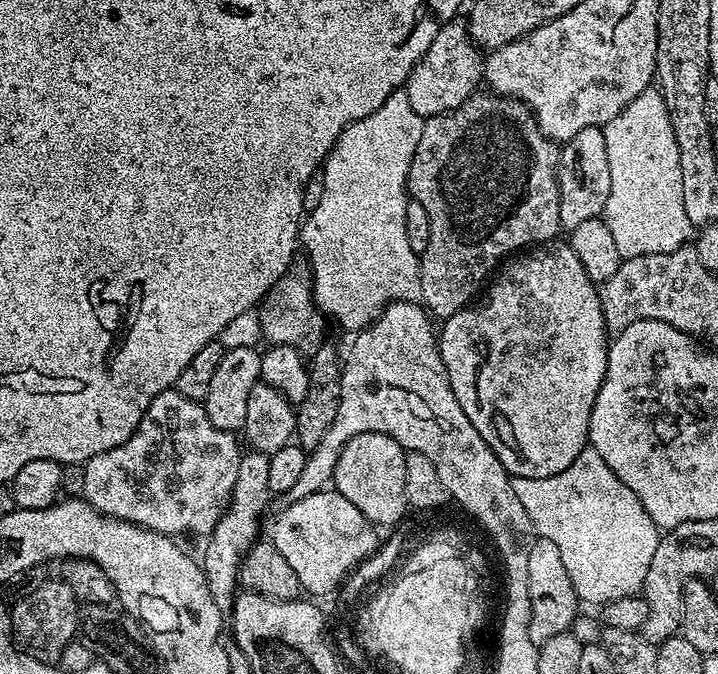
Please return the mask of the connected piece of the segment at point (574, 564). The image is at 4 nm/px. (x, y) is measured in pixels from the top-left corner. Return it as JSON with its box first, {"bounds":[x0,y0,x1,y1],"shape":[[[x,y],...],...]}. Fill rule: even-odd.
{"bounds":[512,447,662,606],"shape":[[[584,447],[562,474],[550,478],[513,476],[512,489],[518,494],[518,502],[522,502],[526,514],[530,514],[535,535],[550,538],[550,542],[558,546],[566,574],[570,574],[570,582],[580,602],[603,606],[614,598],[637,595],[643,589],[646,570],[650,570],[650,558],[654,558],[654,550],[658,550],[662,532],[650,514],[646,514],[642,502],[638,502],[638,494],[634,494],[634,490],[630,490],[630,486],[606,466],[598,450]]]}

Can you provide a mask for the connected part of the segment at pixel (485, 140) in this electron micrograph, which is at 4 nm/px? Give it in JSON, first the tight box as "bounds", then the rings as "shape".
{"bounds":[407,90,561,317],"shape":[[[480,90],[453,112],[425,119],[418,150],[410,162],[407,193],[422,204],[430,218],[430,242],[419,255],[420,294],[433,317],[453,316],[473,303],[490,273],[509,254],[555,241],[556,235],[561,235],[556,177],[559,164],[557,141],[542,135],[528,106],[511,97]]]}

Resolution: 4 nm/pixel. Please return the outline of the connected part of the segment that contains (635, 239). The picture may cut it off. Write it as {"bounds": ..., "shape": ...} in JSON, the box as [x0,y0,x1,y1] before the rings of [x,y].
{"bounds":[602,86,690,260],"shape":[[[649,86],[642,94],[638,94],[638,98],[634,98],[634,102],[630,102],[630,106],[623,108],[609,124],[603,125],[603,130],[606,138],[606,162],[610,162],[610,198],[606,198],[602,218],[606,226],[610,226],[610,235],[618,246],[618,254],[621,258],[629,260],[642,254],[666,254],[685,247],[687,240],[684,239],[688,236],[690,225],[686,218],[686,210],[682,206],[682,166],[678,166],[678,144],[674,142],[674,126],[670,126],[670,114],[666,110],[662,94],[655,87]]]}

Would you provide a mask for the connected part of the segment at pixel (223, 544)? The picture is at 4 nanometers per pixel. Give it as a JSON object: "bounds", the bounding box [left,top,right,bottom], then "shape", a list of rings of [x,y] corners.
{"bounds":[202,451,270,614],"shape":[[[245,451],[240,457],[238,466],[238,478],[234,478],[234,490],[228,503],[228,508],[222,514],[218,526],[214,526],[212,535],[207,537],[204,548],[204,560],[202,567],[206,586],[214,598],[214,602],[220,607],[221,613],[228,614],[232,611],[232,601],[238,595],[240,583],[240,563],[245,554],[252,549],[260,532],[260,515],[268,504],[270,493],[270,462],[269,453]]]}

